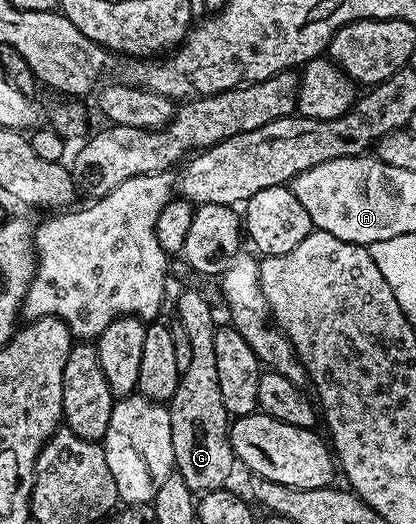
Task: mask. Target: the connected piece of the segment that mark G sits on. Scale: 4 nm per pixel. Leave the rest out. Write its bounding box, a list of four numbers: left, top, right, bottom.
[167,291,232,493]

